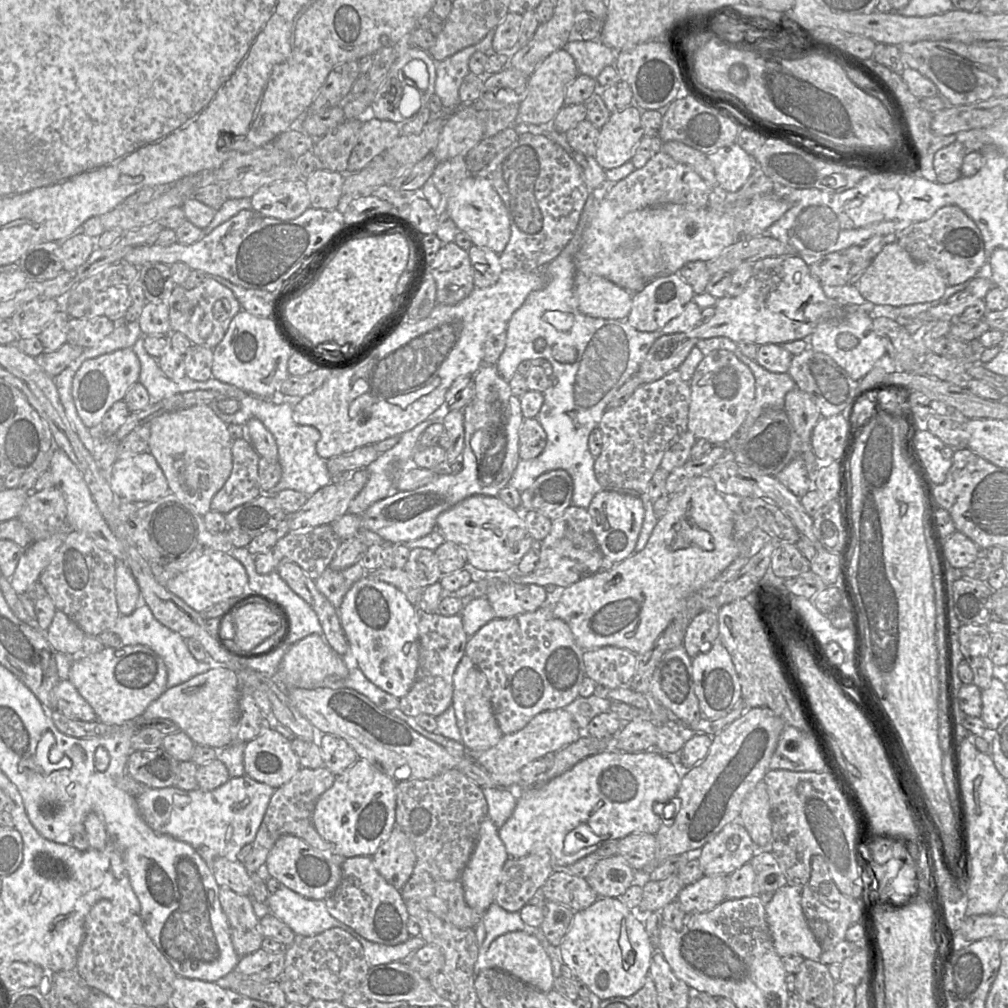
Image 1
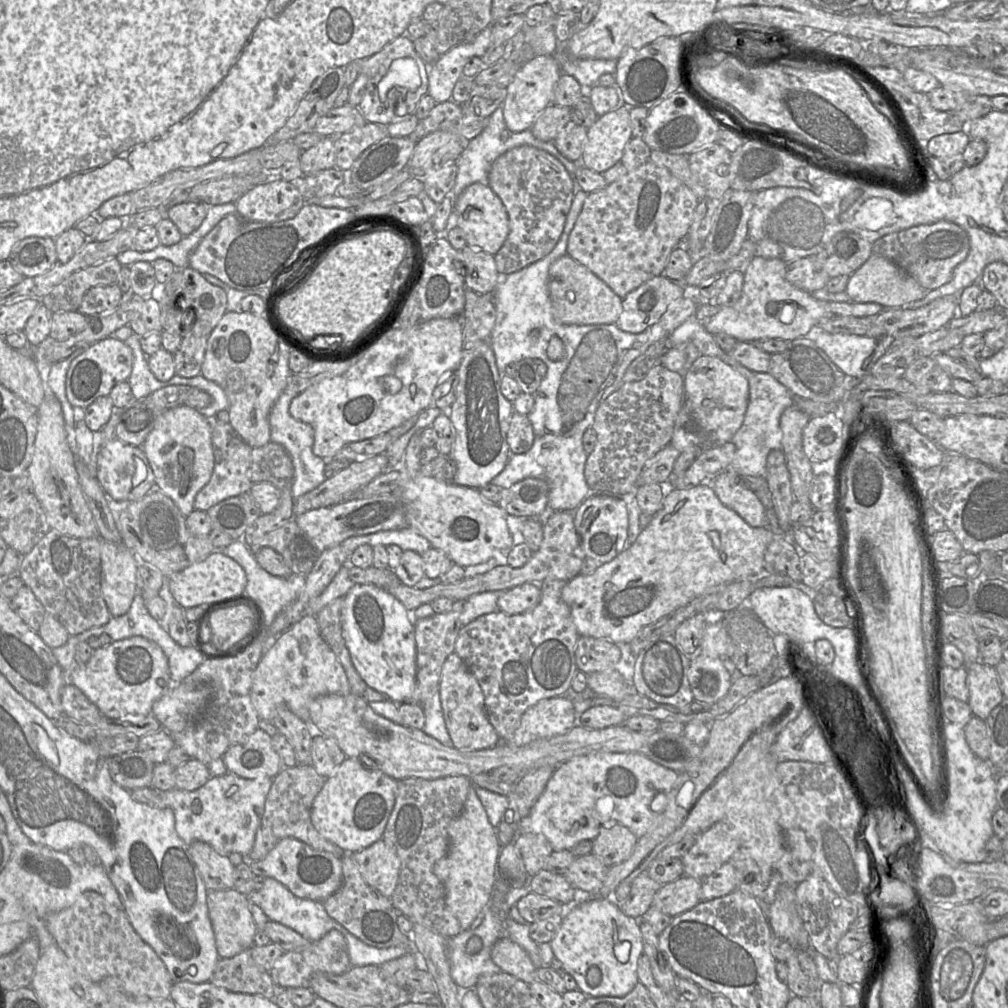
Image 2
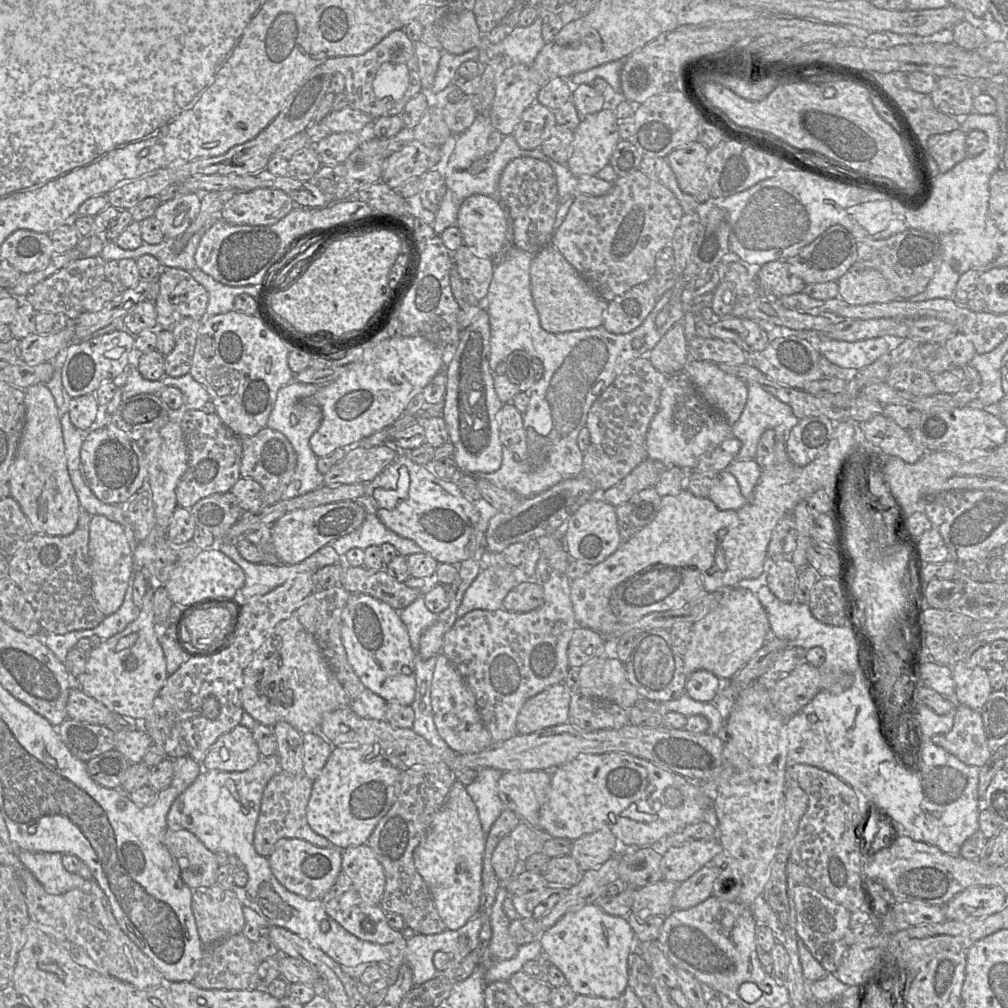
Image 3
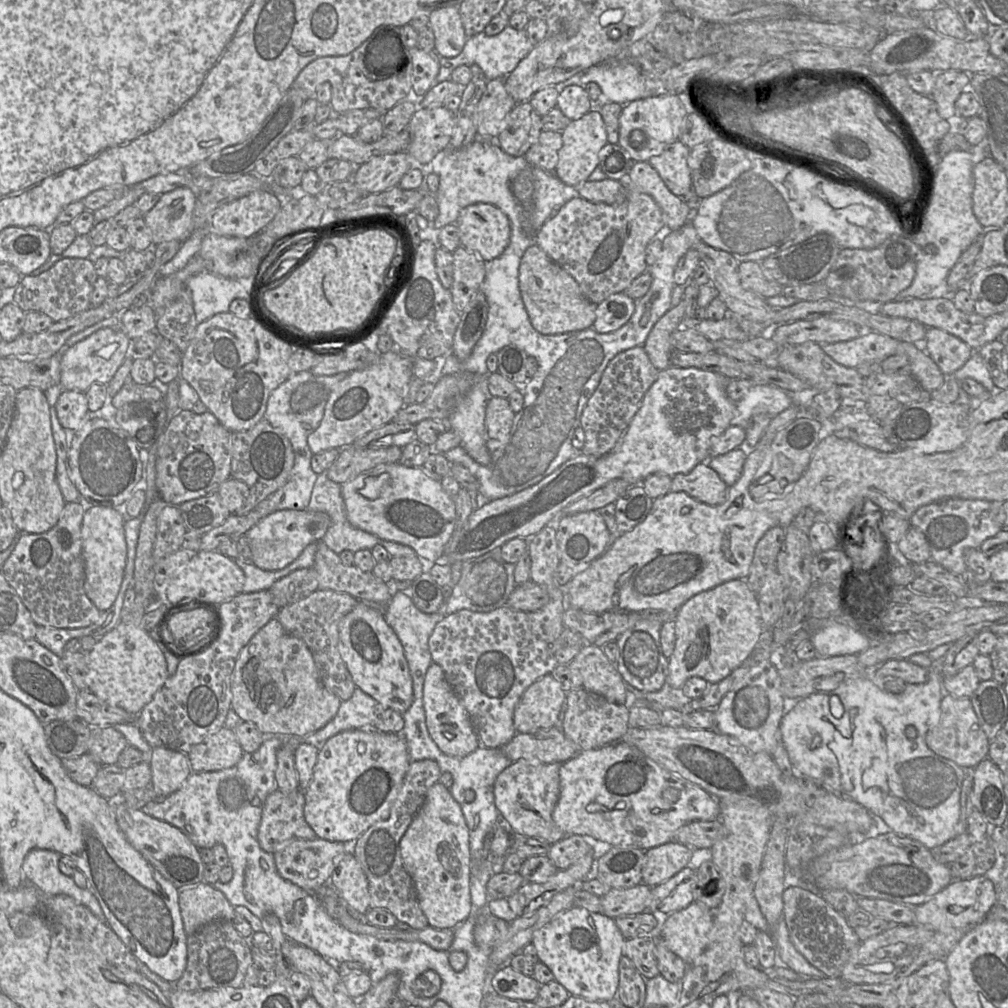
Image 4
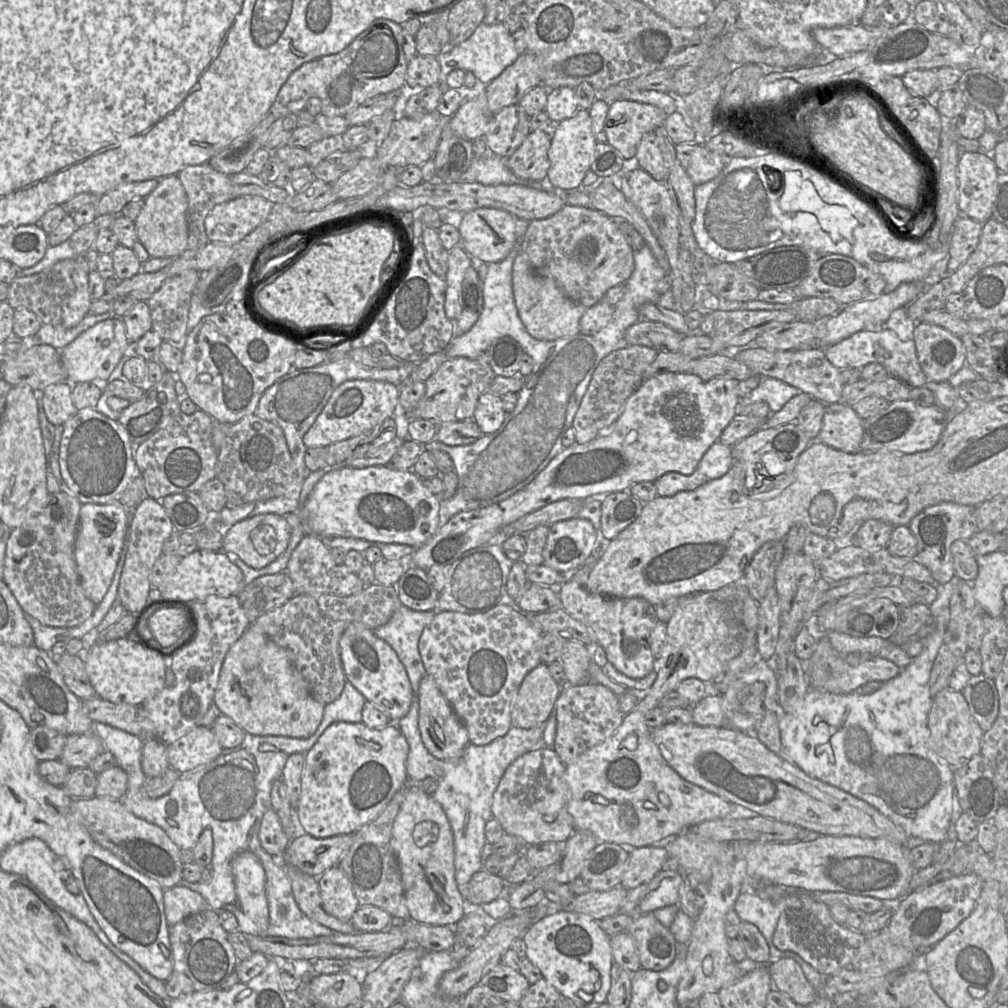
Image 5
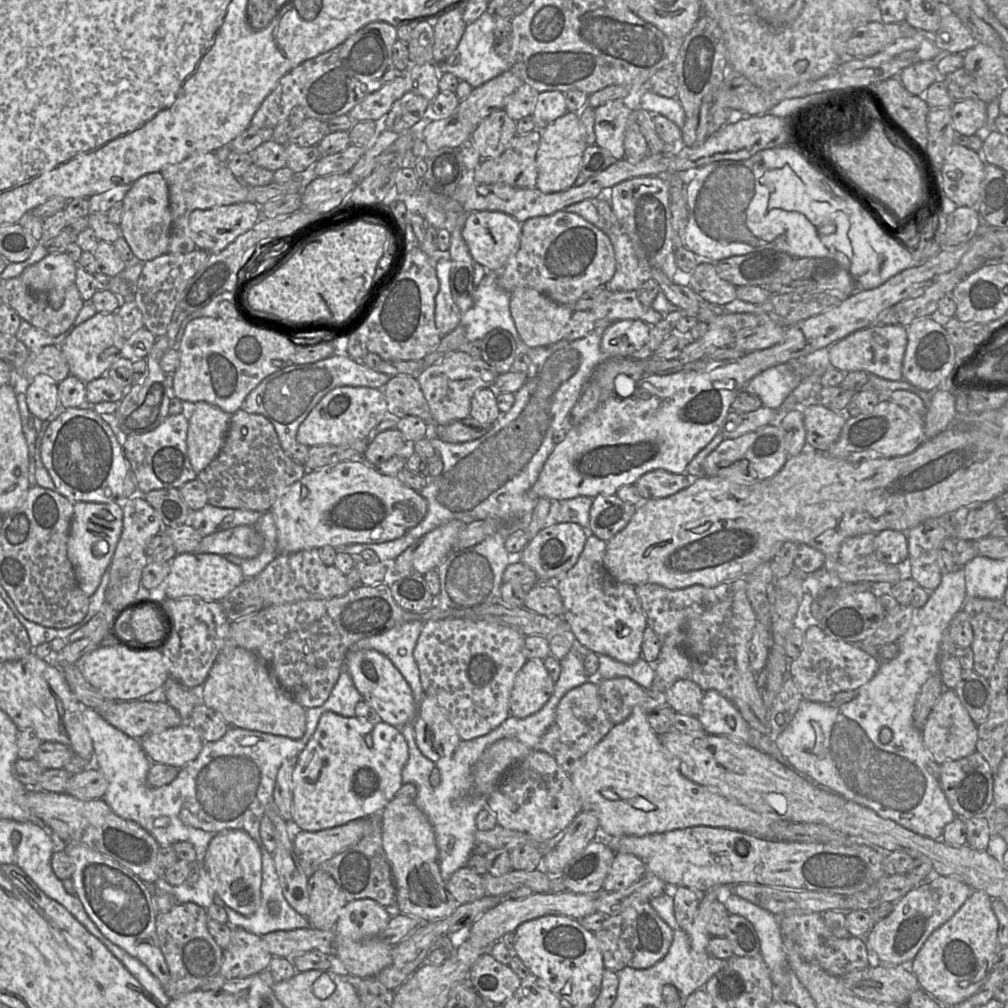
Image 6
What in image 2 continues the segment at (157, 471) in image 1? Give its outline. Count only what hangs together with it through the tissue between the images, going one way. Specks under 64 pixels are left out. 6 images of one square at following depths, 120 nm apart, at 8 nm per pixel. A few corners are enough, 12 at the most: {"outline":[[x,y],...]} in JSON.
{"outline":[[117,438],[97,455],[111,500],[137,501],[155,486],[141,447]]}

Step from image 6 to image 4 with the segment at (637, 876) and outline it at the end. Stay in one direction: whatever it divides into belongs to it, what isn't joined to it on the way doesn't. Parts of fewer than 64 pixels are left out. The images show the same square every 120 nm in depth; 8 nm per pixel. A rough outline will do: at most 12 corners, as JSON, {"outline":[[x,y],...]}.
{"outline":[[672,841],[645,850],[642,884],[686,868],[693,848]]}

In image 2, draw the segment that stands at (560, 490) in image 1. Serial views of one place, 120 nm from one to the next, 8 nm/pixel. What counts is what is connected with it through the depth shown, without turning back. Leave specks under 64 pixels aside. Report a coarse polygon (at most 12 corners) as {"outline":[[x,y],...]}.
{"outline":[[526,478],[503,488],[499,506],[516,517],[549,514],[549,485]]}

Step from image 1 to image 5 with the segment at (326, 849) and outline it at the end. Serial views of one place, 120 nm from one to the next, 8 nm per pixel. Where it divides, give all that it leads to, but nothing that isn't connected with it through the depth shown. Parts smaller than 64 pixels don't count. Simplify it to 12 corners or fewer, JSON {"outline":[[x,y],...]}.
{"outline":[[277,813],[263,815],[258,833],[262,848],[280,858],[291,839]]}

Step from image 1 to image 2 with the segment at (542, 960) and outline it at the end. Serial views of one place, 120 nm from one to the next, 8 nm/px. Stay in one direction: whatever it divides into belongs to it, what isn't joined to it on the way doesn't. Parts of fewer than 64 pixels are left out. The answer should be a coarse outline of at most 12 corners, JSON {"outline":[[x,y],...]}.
{"outline":[[506,936],[492,947],[491,958],[523,982],[538,981],[527,952]]}

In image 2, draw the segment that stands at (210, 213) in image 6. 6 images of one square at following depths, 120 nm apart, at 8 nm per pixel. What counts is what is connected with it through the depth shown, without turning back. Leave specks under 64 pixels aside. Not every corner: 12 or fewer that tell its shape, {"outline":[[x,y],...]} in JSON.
{"outline":[[272,177],[235,204],[249,220],[295,217],[305,200],[292,182]]}

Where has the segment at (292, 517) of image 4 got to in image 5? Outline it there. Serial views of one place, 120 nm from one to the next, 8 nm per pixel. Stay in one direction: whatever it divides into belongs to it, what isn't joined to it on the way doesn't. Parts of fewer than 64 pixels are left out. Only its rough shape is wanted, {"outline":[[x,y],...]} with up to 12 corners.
{"outline":[[260,514],[225,528],[222,551],[260,569],[286,550],[284,516]]}

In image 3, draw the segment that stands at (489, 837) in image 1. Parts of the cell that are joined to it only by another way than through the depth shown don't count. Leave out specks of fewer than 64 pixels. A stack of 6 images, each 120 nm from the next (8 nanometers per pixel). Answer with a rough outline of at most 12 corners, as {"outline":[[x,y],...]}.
{"outline":[[455,781],[413,853],[448,930],[479,910],[485,840]]}

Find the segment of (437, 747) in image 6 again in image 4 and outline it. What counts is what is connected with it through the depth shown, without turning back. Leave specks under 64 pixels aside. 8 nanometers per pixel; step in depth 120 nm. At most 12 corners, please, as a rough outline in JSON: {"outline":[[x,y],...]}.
{"outline":[[434,662],[423,706],[430,737],[464,757],[481,746],[464,706]]}

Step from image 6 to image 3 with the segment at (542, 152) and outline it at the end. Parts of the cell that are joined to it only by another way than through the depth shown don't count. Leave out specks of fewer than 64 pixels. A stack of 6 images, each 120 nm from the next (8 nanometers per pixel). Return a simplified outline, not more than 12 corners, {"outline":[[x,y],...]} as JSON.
{"outline":[[614,111],[582,118],[566,166],[597,175],[620,141]]}

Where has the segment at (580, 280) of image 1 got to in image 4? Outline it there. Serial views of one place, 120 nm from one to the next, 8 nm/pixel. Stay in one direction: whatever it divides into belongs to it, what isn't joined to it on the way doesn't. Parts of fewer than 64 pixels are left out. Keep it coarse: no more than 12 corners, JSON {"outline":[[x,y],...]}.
{"outline":[[536,244],[519,266],[533,328],[592,328],[597,304]]}

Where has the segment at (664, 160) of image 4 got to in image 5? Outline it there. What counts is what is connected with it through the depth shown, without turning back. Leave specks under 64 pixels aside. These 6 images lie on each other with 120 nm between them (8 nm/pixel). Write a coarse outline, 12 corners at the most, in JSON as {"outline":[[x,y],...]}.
{"outline":[[654,131],[643,135],[635,158],[656,180],[668,176]]}

